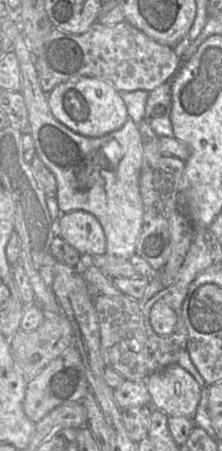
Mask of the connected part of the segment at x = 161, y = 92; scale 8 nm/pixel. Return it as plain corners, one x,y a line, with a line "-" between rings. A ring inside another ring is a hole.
169,82
148,92
145,113
151,129
161,137
173,137
173,127
170,120
171,86

